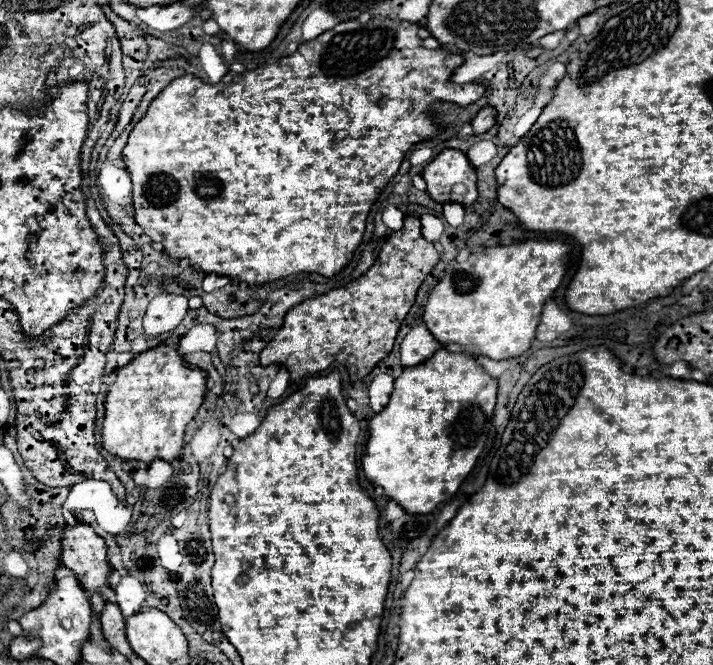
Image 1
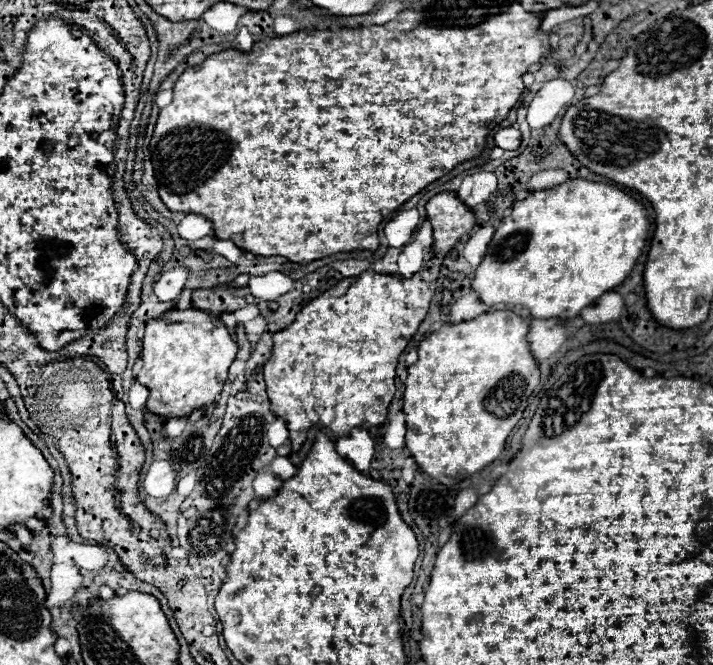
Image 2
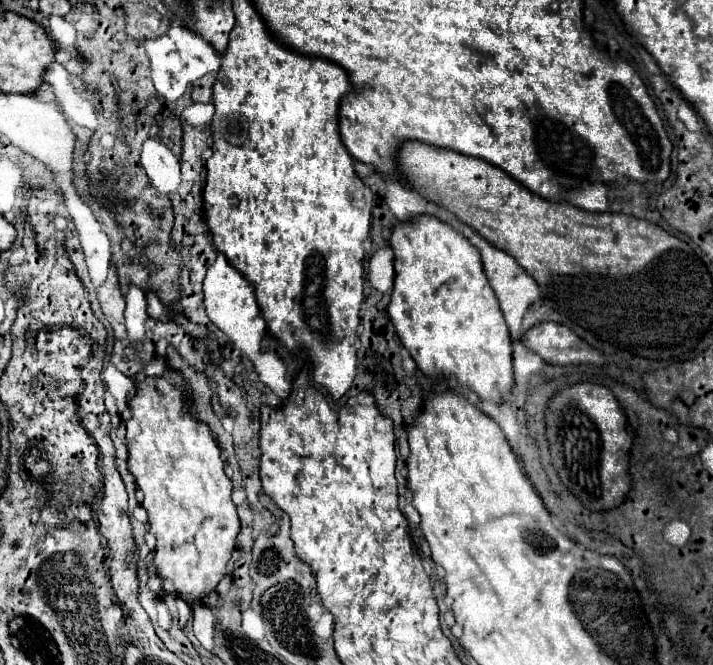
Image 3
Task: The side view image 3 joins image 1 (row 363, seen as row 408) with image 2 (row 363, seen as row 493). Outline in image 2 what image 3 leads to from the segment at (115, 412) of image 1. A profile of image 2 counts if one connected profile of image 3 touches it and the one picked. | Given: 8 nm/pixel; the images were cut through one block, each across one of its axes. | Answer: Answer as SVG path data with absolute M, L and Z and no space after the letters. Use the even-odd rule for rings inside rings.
M188 308L168 310L162 318L150 320L142 338L142 368L136 374L136 380L150 390L148 412L162 418L186 418L194 410L214 404L228 378L236 350L238 346L218 314Z

